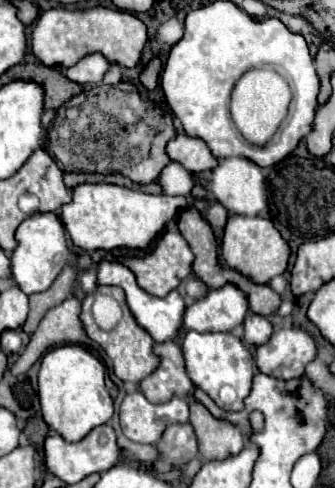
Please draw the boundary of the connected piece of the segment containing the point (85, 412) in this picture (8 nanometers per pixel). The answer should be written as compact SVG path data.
M66 344L46 352L38 374L38 396L44 422L68 442L80 442L90 430L106 424L114 414L114 402L104 380L104 364L83 345Z

